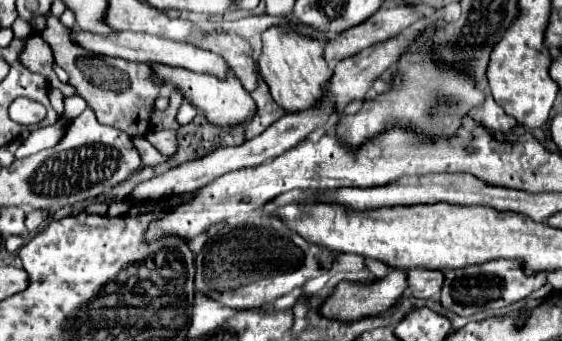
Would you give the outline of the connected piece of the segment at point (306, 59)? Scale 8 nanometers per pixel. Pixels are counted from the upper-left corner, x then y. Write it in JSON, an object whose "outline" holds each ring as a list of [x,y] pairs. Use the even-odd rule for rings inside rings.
{"outline":[[[282,23],[282,27],[268,27],[262,33],[262,53],[258,57],[260,75],[268,83],[274,101],[288,113],[312,107],[322,97],[324,85],[332,77],[332,69],[326,65],[322,51],[324,43],[320,39],[302,35],[290,29],[288,23]]]}

